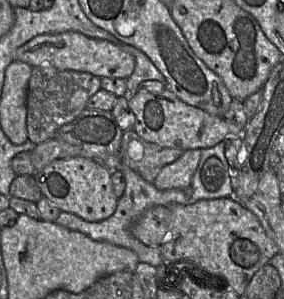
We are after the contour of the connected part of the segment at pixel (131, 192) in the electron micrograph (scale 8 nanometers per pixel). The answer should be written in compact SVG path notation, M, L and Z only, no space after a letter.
M121 166L121 171L126 180L126 188L124 194L118 198L117 208L113 215L102 221L90 222L76 214L61 211L55 222L68 229L79 231L93 240L109 242L128 248L137 254L140 262L157 268L164 263L160 247L150 247L140 242L132 235L131 226L150 207L157 205L171 206L173 204L185 205L188 204L188 200L190 200L191 197L187 198L184 190L181 189L159 190L153 183L147 182L137 172L126 166Z

